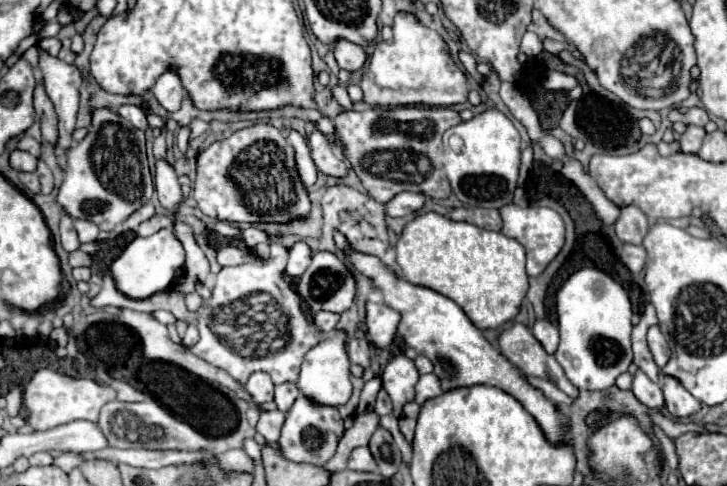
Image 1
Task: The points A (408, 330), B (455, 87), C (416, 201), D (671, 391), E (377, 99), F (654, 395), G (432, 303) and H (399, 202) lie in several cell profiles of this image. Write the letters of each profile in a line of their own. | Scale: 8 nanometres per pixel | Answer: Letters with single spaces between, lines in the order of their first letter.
A G
B E
C H
D
F

